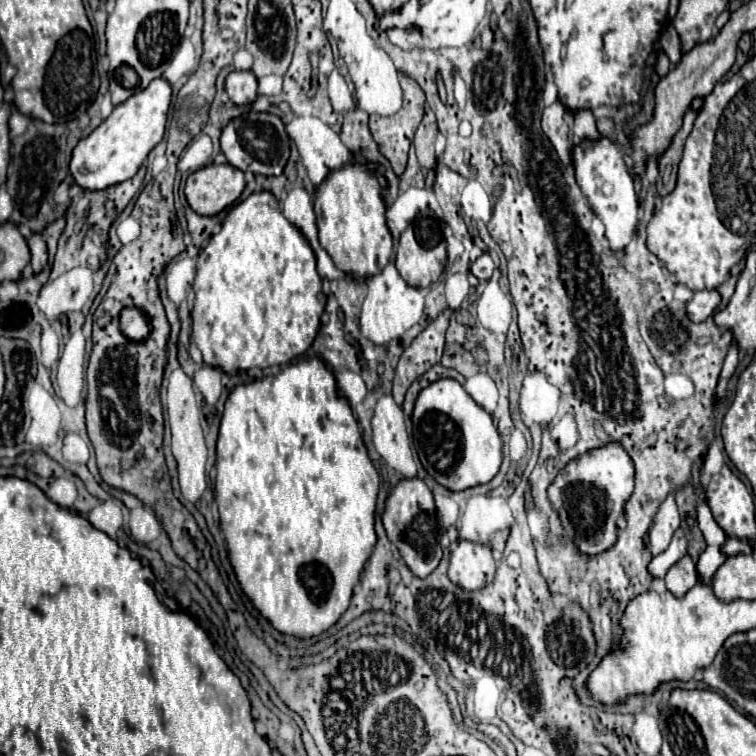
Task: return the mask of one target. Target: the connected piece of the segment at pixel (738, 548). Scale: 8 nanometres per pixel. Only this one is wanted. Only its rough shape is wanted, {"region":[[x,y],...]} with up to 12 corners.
{"region":[[726,538],[722,552],[734,556],[738,552],[750,552],[752,546]]}

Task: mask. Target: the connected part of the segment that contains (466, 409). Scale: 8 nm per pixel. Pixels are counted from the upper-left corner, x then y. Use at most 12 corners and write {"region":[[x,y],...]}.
{"region":[[460,382],[418,394],[418,458],[458,492],[500,470],[492,416]]}

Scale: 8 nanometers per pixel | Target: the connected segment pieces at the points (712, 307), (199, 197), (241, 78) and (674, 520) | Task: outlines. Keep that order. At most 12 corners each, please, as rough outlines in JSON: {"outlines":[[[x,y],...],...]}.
{"outlines":[[[698,290],[686,312],[704,322],[720,304],[718,290]],[[208,164],[186,180],[190,208],[214,216],[246,186],[230,164]],[[234,70],[226,78],[226,92],[238,106],[258,96],[256,76]],[[674,498],[662,502],[650,532],[654,556],[670,546],[680,528]]]}

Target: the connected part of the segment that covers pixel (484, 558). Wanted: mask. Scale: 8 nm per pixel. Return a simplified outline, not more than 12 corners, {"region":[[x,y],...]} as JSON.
{"region":[[460,540],[448,576],[466,590],[492,582],[496,562],[480,542]]}

